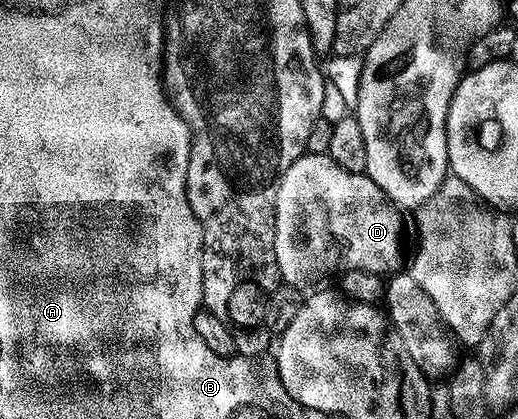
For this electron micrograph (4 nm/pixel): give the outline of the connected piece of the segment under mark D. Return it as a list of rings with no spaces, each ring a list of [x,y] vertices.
[[[303,153],[300,159],[296,159],[296,163],[292,163],[292,167],[288,167],[288,171],[284,171],[284,175],[278,181],[278,190],[276,191],[275,255],[281,284],[303,287],[302,285],[310,285],[313,281],[318,281],[321,277],[328,276],[329,273],[338,275],[347,269],[359,269],[360,271],[368,271],[379,275],[393,275],[399,272],[403,268],[401,216],[403,217],[403,214],[390,204],[389,199],[380,191],[380,187],[376,187],[376,183],[372,183],[372,179],[367,177],[365,173],[346,172],[325,153]]]

